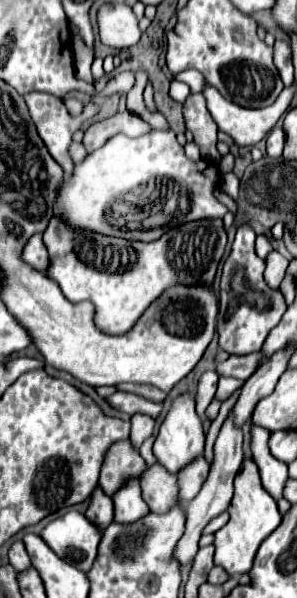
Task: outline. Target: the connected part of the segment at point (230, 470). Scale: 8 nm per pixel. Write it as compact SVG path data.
M229 412L227 420L225 420L225 424L223 424L223 428L221 428L221 432L217 436L217 442L215 442L215 462L211 464L211 472L207 476L207 482L203 484L203 490L191 502L187 502L187 506L185 506L185 516L187 516L185 534L181 536L179 544L175 546L175 554L173 554L173 558L181 566L187 566L187 564L191 564L195 560L203 528L211 522L211 518L215 518L221 512L225 512L229 502L231 502L231 498L233 498L233 480L239 474L241 462L243 462L243 450L241 450L243 434L241 434L241 428L237 428L233 424L233 418L235 418L235 414Z

